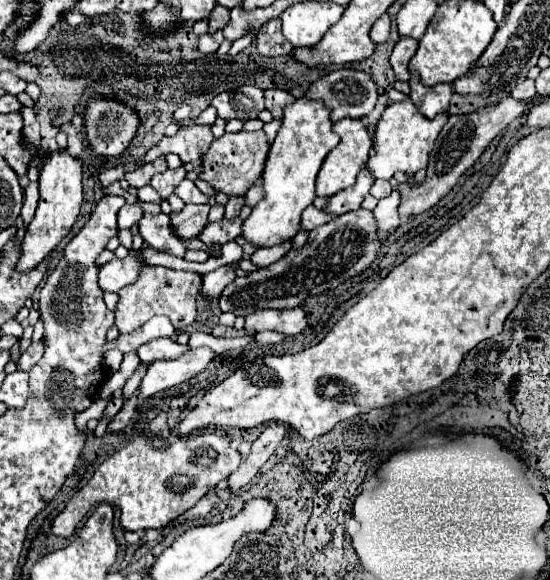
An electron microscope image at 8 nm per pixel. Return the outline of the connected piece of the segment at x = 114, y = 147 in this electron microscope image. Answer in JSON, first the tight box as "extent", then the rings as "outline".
{"extent":[85,96,139,158],"outline":[[[93,96],[87,100],[87,108],[85,108],[85,134],[87,134],[87,142],[91,146],[91,150],[97,156],[103,158],[117,158],[121,156],[133,142],[133,138],[137,136],[137,128],[139,128],[139,114],[135,108],[131,108],[129,104],[117,100],[117,98],[105,98],[105,96]]]}

